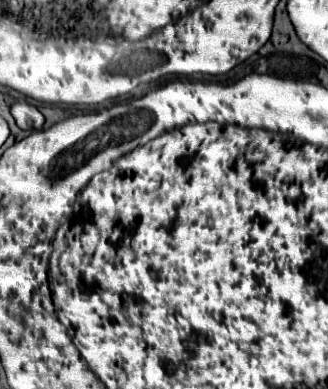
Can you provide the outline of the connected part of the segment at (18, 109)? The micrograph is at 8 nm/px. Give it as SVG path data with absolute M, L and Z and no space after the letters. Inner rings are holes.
M16 102L10 108L10 112L12 112L16 124L22 130L42 130L42 126L44 126L44 116L36 106L30 106L30 104L24 104L24 102Z

